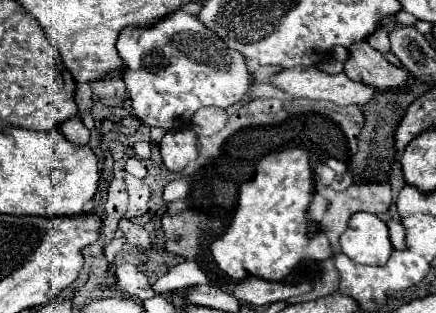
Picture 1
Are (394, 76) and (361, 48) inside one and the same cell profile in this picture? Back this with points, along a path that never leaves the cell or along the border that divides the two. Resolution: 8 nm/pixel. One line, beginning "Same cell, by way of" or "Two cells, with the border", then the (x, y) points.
Same cell, by way of (365, 62)

